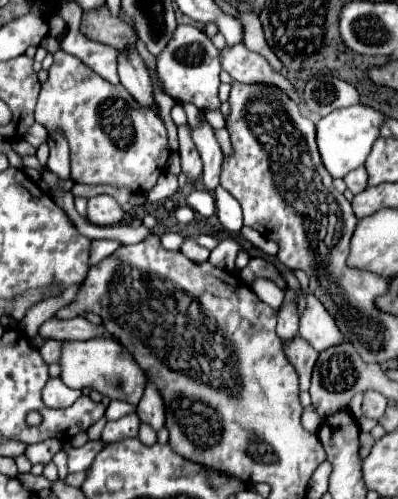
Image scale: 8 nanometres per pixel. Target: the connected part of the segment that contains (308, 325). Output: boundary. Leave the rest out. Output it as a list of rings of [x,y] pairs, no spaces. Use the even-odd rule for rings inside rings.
[[[301,270],[293,271],[306,297],[305,311],[299,319],[299,337],[307,339],[315,351],[323,351],[325,347],[331,347],[333,343],[341,343],[345,339],[341,331],[337,331],[337,325],[333,323],[331,315],[321,307],[321,303],[309,291],[309,278]]]

